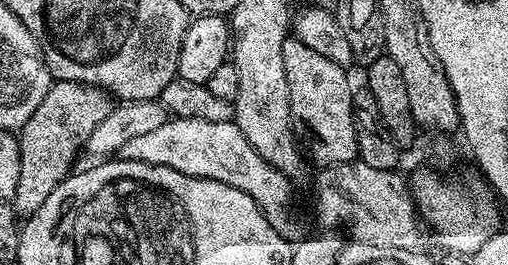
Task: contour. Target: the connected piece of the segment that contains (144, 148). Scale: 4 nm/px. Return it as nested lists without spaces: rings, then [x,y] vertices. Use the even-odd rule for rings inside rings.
[[[167,118],[157,130],[128,138],[122,147],[121,159],[148,162],[156,166],[168,166],[196,178],[208,178],[236,186],[244,190],[260,206],[264,218],[285,240],[299,239],[302,228],[296,217],[290,213],[290,180],[287,173],[270,165],[252,148],[251,142],[241,133],[234,122],[204,122],[196,118]]]

